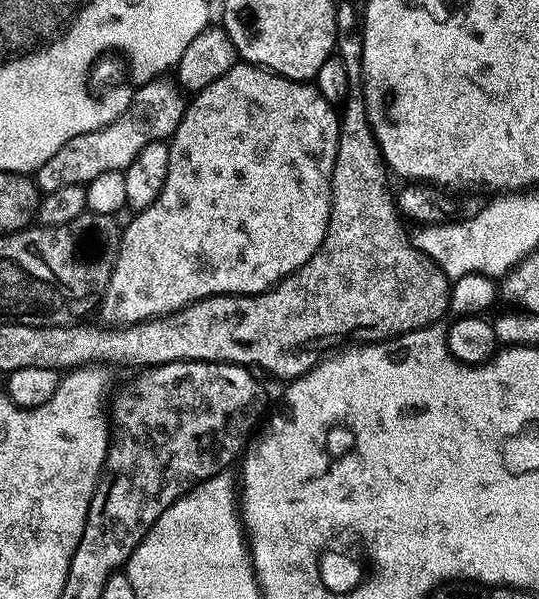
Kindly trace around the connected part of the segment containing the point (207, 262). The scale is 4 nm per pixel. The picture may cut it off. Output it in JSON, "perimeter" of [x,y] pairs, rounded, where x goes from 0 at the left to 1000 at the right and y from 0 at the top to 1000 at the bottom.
{"perimeter":[[[436,105],[429,115],[416,119],[416,125],[408,125],[408,132],[401,132],[401,139],[386,139],[386,145],[378,145],[369,155],[358,157],[351,164],[341,192],[334,199],[334,205],[327,212],[327,219],[312,230],[315,250],[312,252],[312,299],[304,299],[304,312],[297,319],[297,326],[289,326],[289,332],[275,346],[254,351],[247,357],[249,362],[224,384],[219,397],[219,424],[215,426],[215,439],[208,446],[208,459],[204,471],[197,481],[197,489],[186,504],[187,534],[197,539],[247,539],[252,536],[278,536],[284,529],[304,529],[310,523],[325,523],[328,516],[338,516],[345,509],[354,509],[360,503],[375,503],[380,496],[408,496],[414,492],[447,492],[451,489],[488,489],[492,482],[503,482],[506,476],[525,469],[538,456],[547,456],[564,439],[571,439],[571,432],[579,432],[579,426],[597,412],[597,401],[605,391],[609,379],[609,366],[612,364],[612,327],[616,326],[616,285],[623,272],[623,252],[627,250],[627,197],[622,177],[609,165],[601,165],[601,159],[594,159],[588,140],[570,139],[564,135],[544,135],[532,129],[519,127],[518,122],[505,122],[499,115],[490,115],[482,109],[458,109],[455,105]]]}

